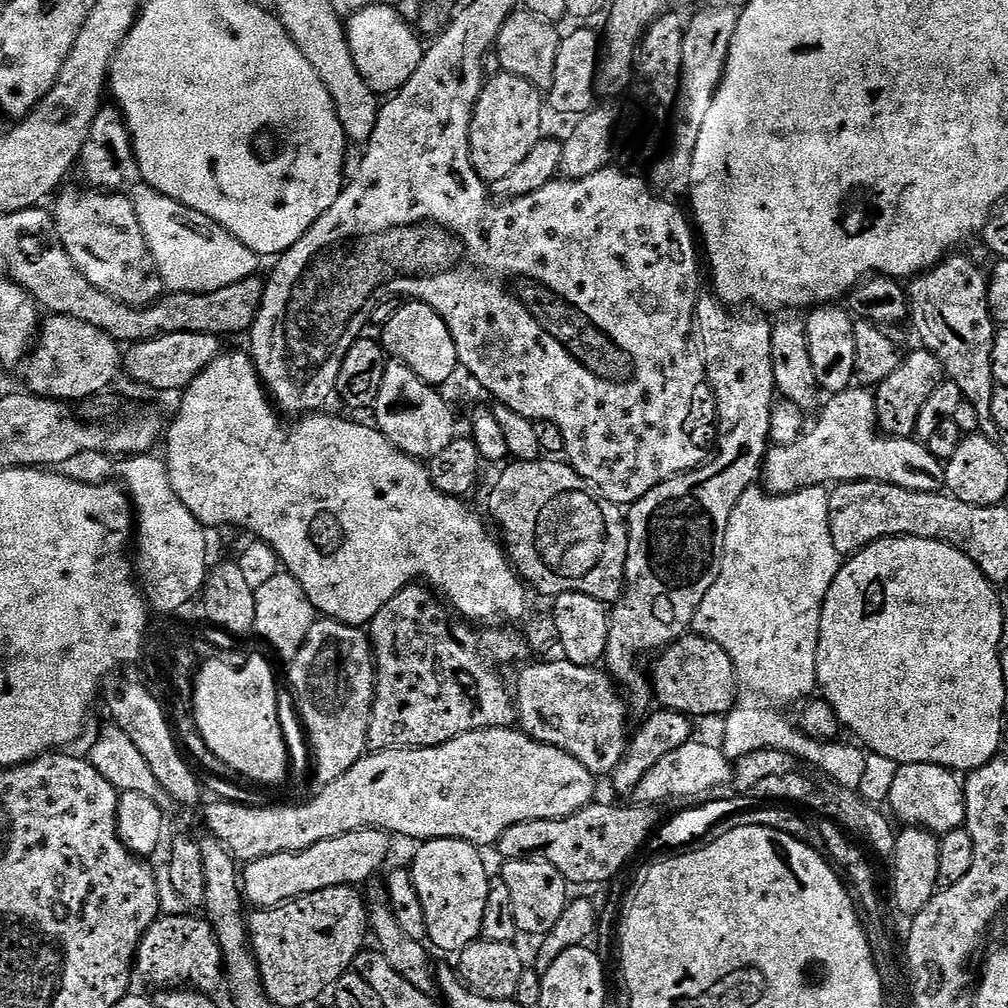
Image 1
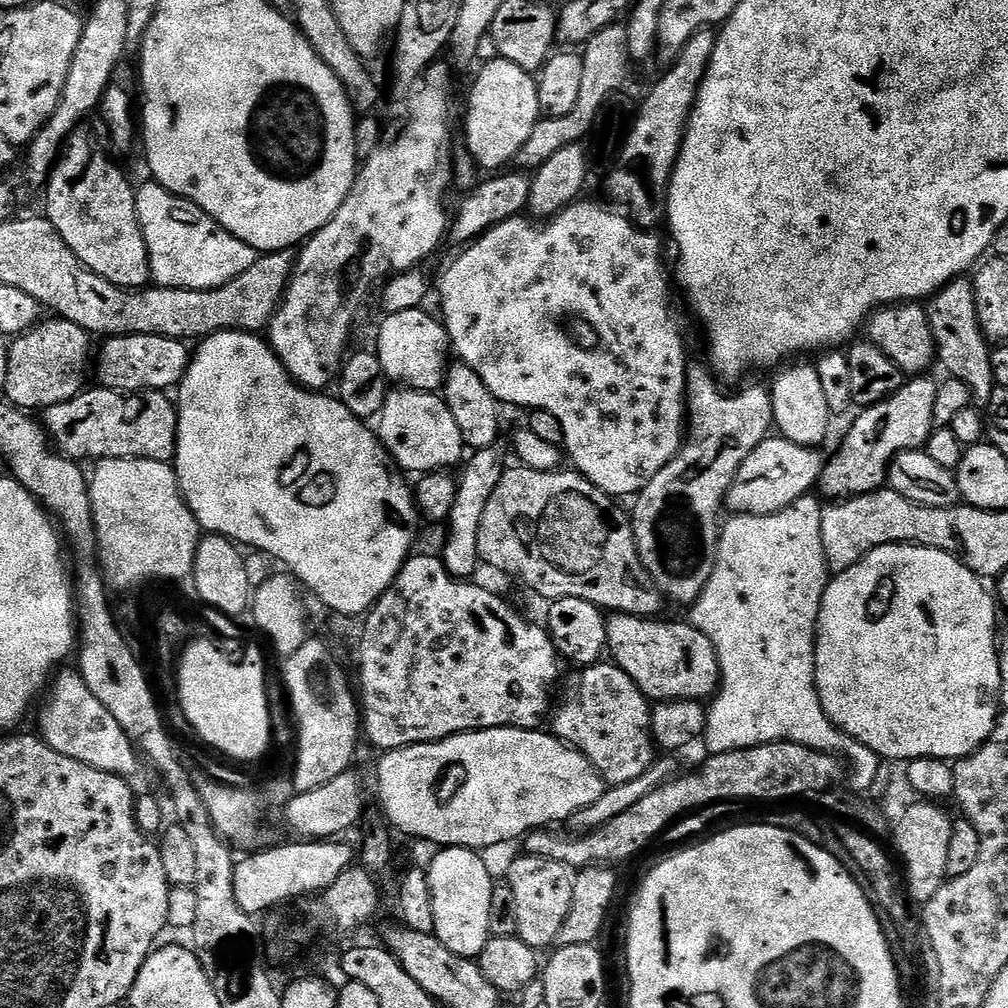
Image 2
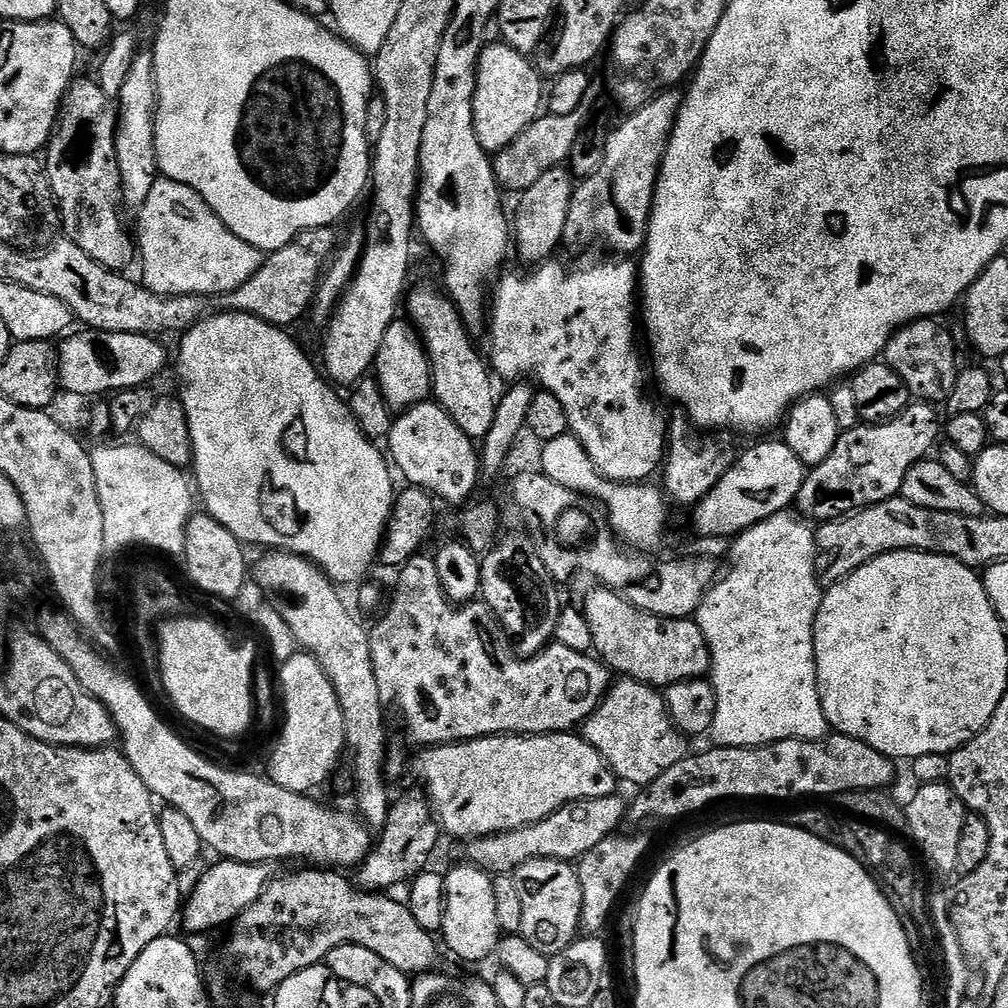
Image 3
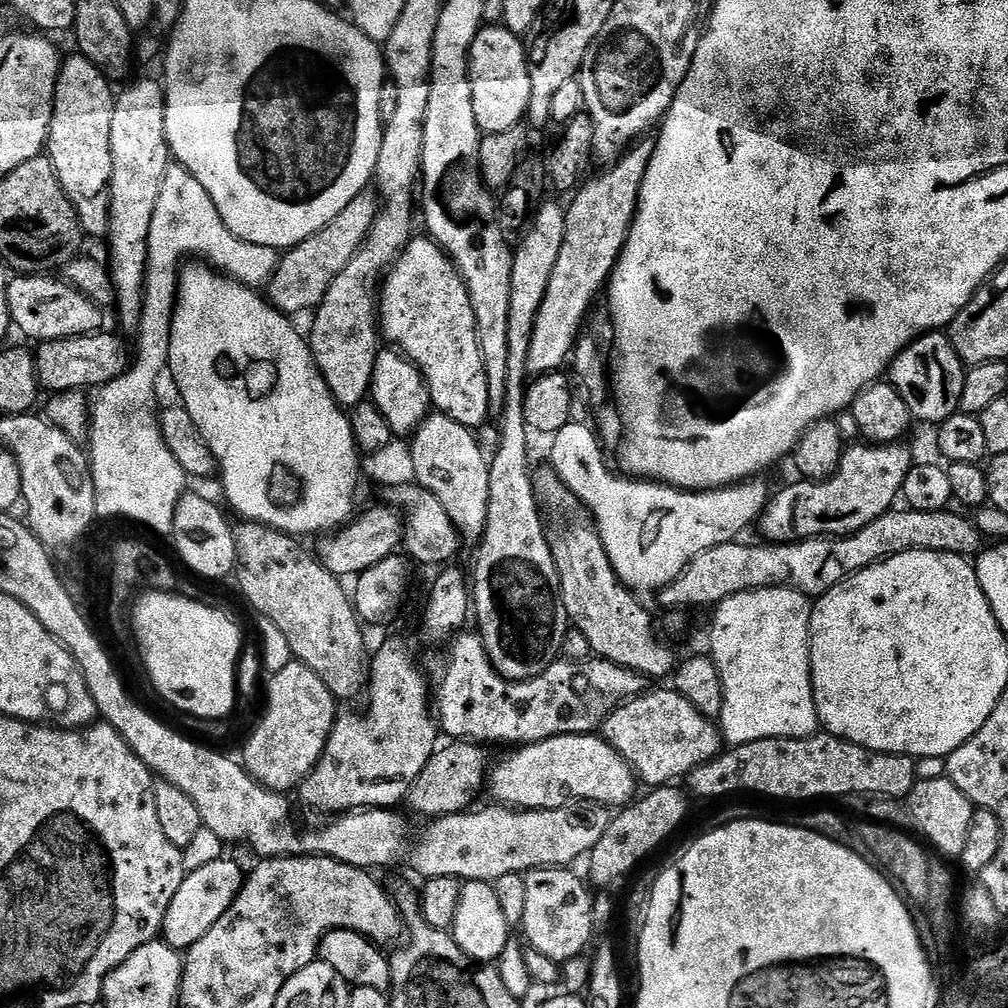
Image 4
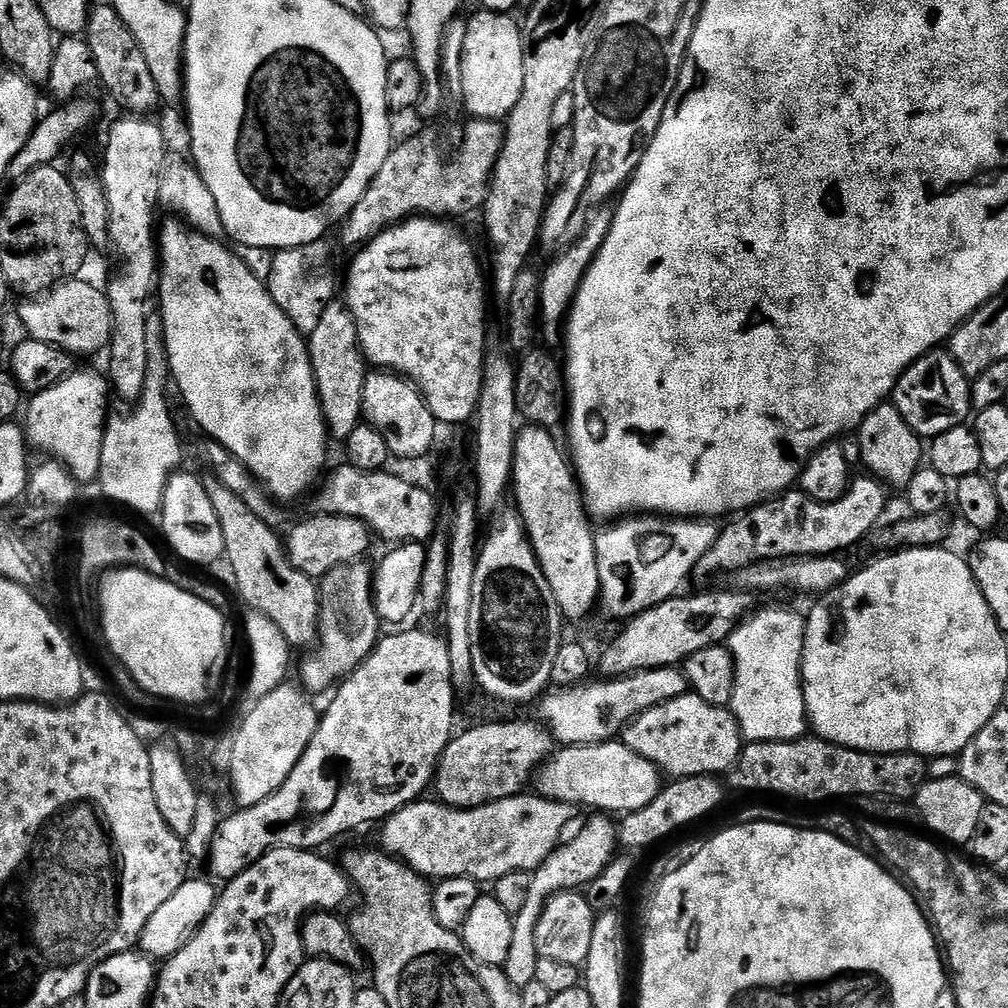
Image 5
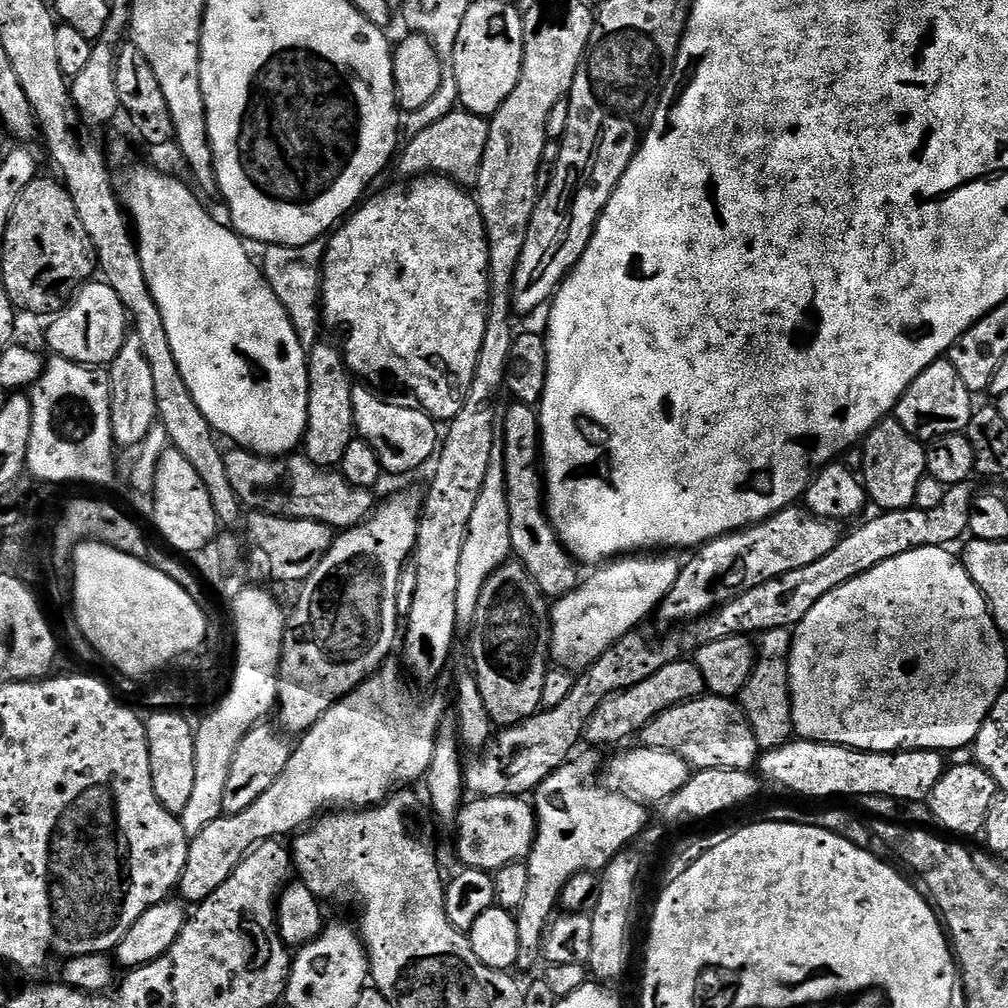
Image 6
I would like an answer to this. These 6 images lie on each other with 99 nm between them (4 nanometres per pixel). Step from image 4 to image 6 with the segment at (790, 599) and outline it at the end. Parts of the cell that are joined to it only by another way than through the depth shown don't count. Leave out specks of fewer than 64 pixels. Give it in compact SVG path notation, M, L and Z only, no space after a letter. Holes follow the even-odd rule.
M789 629L770 630L763 633L758 640L756 669L748 679L744 691L738 700L744 709L746 718L758 738L761 750L780 748L793 739L792 699L788 685L788 655L792 649L792 632Z

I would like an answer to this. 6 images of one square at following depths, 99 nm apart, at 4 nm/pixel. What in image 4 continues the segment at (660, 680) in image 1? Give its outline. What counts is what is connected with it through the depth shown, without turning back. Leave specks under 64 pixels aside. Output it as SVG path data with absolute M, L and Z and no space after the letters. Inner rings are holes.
M550 466L537 471L535 469L531 475L536 501L541 509L549 517L552 515L556 520L564 520L560 524L560 532L551 533L550 543L556 573L560 579L558 595L568 615L569 625L586 634L586 642L590 642L593 653L599 659L641 672L645 678L671 677L678 667L675 650L656 637L651 614L616 579L595 527L591 523L583 524L580 520L572 520L582 512L580 499L566 487L562 478L558 478L558 474Z

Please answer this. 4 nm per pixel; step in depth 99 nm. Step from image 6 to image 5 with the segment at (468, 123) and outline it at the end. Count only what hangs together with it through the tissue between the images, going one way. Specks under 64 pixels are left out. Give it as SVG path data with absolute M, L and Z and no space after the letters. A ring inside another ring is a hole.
M475 118L467 122L469 124L460 136L460 149L456 156L448 157L448 148L443 138L432 128L401 144L399 141L386 162L382 162L382 170L374 174L366 194L358 198L354 210L343 221L339 229L341 242L351 250L359 249L384 229L415 215L456 218L452 216L479 213L488 197L492 171L504 145L504 124L499 120Z

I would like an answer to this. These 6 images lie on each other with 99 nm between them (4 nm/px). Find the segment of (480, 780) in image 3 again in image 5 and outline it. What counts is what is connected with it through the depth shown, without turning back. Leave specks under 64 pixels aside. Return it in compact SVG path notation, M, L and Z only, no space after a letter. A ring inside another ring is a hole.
M619 739L607 740L605 744L561 747L551 759L540 765L534 780L535 791L548 800L573 806L585 804L588 808L596 808L592 810L600 814L640 811L658 796L661 787L660 769L642 758L642 754L627 748Z

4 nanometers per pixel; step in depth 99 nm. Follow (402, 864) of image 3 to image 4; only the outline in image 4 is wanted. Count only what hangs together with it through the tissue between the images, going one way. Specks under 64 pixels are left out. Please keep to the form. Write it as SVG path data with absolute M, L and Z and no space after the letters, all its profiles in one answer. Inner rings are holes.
M448 742L448 745L437 747L433 752L430 762L426 762L426 766L422 766L422 774L418 774L418 778L414 778L414 782L410 786L406 797L406 805L416 816L425 816L425 821L431 822L442 818L443 816L453 816L459 812L467 812L473 807L472 804L476 800L476 795L486 788L486 777L490 772L490 763L488 764L488 756L484 752L483 747L477 746L472 742Z

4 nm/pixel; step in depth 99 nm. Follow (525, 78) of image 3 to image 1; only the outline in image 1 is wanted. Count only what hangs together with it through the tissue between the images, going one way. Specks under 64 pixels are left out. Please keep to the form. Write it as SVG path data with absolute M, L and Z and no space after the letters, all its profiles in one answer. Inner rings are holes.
M503 71L485 83L472 111L468 135L472 165L481 180L491 182L506 178L506 174L510 174L510 170L514 170L514 166L520 165L522 158L534 150L542 138L540 119L544 116L544 108L546 112L541 89L514 74Z

